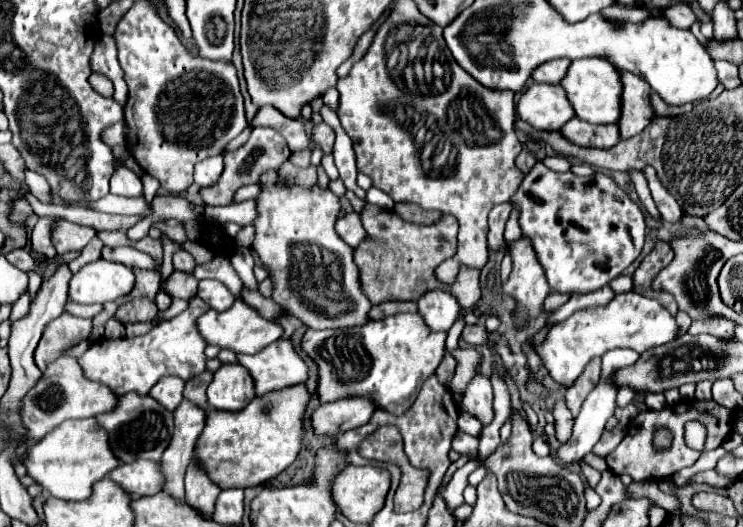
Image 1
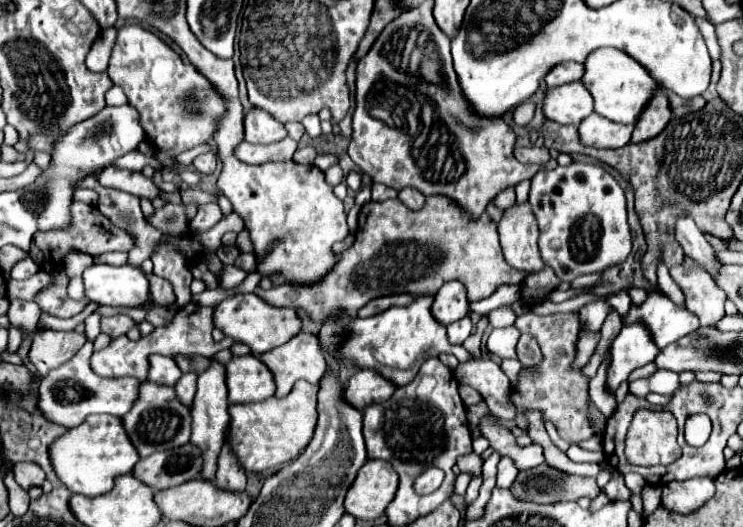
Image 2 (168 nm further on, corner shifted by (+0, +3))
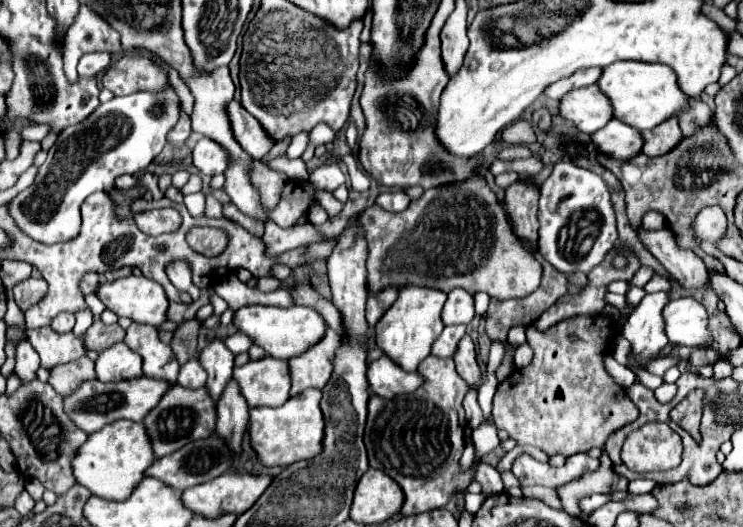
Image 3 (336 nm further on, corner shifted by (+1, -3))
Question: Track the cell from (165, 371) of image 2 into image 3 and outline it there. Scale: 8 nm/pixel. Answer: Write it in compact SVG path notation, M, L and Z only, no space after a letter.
M132 323L126 331L124 343L142 357L142 371L150 379L162 379L176 383L180 365L170 349L170 345L158 339L158 331L150 325Z

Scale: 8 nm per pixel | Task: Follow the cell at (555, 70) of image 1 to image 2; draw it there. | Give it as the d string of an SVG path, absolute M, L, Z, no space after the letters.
M565 61L557 67L553 67L547 77L545 77L545 83L549 87L555 87L555 85L565 85L565 83L571 83L571 81L579 81L583 77L583 63L577 63L577 61Z

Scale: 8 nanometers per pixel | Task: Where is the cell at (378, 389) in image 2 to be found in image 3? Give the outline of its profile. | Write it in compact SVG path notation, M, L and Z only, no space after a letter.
M384 355L368 365L366 377L368 377L370 393L374 393L382 399L392 399L396 395L412 393L412 391L416 391L416 387L422 385L420 375L402 371L396 363L386 359Z

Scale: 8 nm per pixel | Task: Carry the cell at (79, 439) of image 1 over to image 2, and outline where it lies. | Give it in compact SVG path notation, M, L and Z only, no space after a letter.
M91 415L79 427L69 429L51 445L51 461L57 479L71 489L71 493L83 493L87 497L97 497L109 493L115 485L115 477L131 473L139 461L139 453L133 449L127 431L119 417L111 415Z

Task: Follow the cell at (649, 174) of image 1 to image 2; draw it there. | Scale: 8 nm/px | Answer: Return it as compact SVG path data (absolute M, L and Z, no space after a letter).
M681 217L677 221L677 227L675 227L675 237L681 243L683 251L687 253L687 257L691 257L699 265L703 265L713 277L719 275L721 263L719 263L719 259L715 255L715 249L707 243L707 239L697 229L697 225L693 223L693 219Z

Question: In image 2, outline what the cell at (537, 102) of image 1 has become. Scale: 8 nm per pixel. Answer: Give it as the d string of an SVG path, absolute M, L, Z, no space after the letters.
M583 81L559 85L547 91L543 111L547 119L561 125L579 125L593 113L593 97L587 93Z

